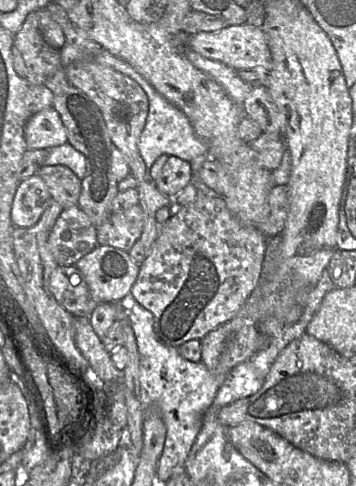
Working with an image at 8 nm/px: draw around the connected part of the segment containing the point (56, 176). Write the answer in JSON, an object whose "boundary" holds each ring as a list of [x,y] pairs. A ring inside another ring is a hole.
{"boundary":[[[43,165],[37,174],[44,180],[48,191],[63,209],[78,204],[82,181],[65,165]]]}

